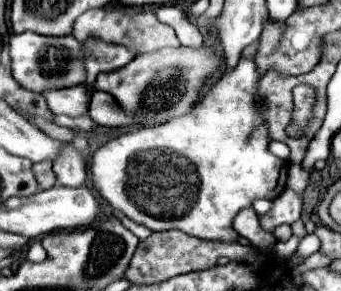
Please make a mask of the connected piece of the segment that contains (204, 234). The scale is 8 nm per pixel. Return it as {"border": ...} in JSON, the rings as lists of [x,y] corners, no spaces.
{"border":[[[241,59],[229,75],[223,75],[211,87],[211,91],[191,113],[151,129],[137,129],[111,139],[107,145],[99,147],[89,161],[93,187],[131,221],[137,221],[149,229],[181,229],[183,233],[195,235],[199,239],[219,239],[227,243],[235,241],[237,233],[231,227],[233,217],[241,209],[251,207],[257,199],[273,201],[287,187],[289,163],[267,151],[271,139],[255,109],[257,81],[259,73],[255,61]]]}

